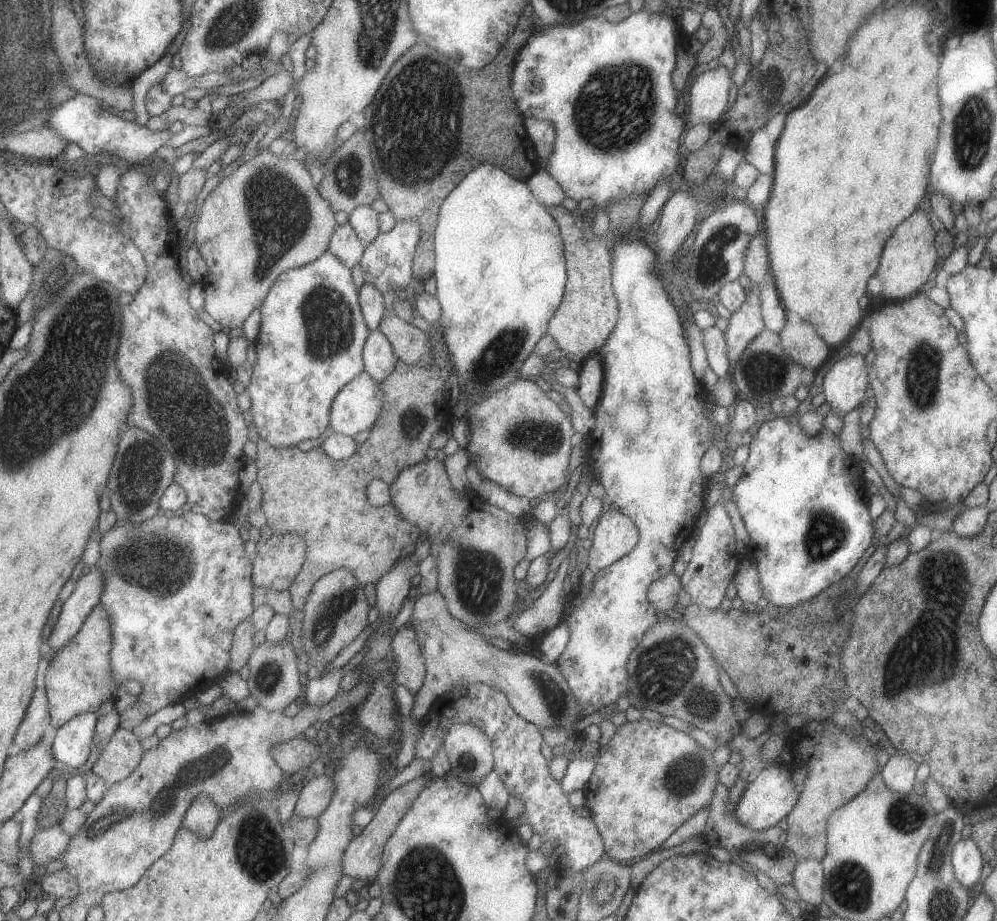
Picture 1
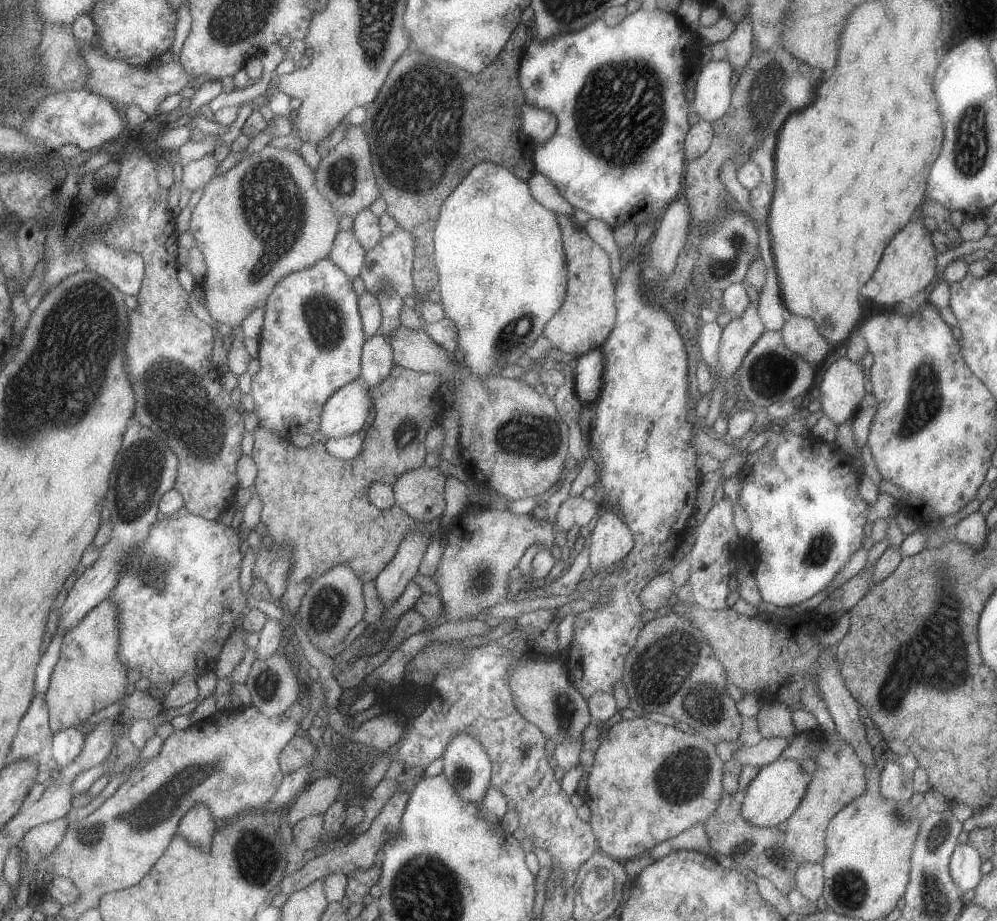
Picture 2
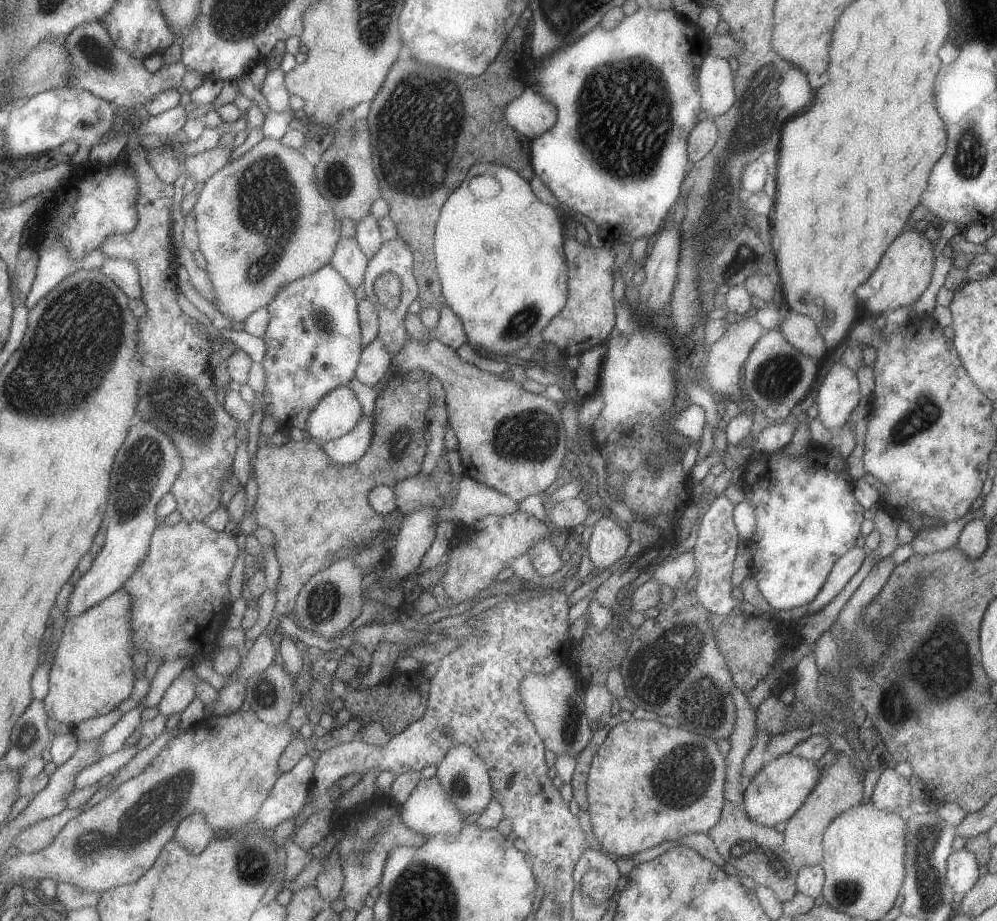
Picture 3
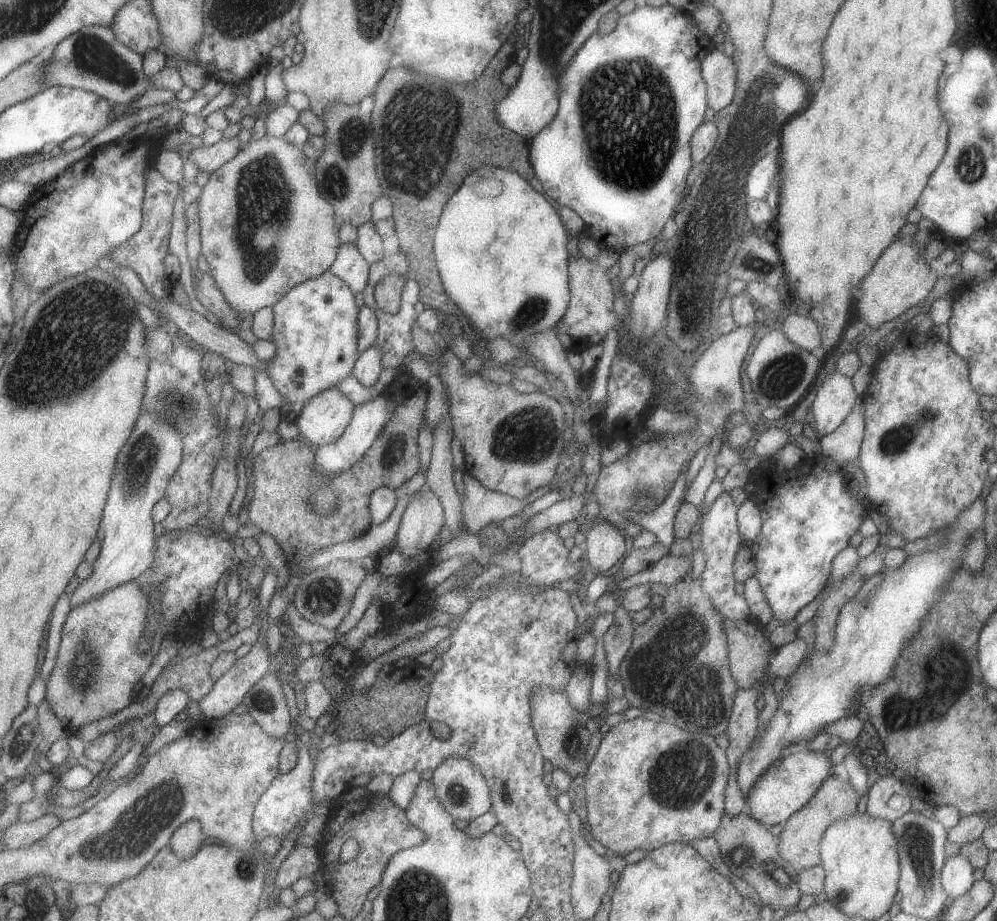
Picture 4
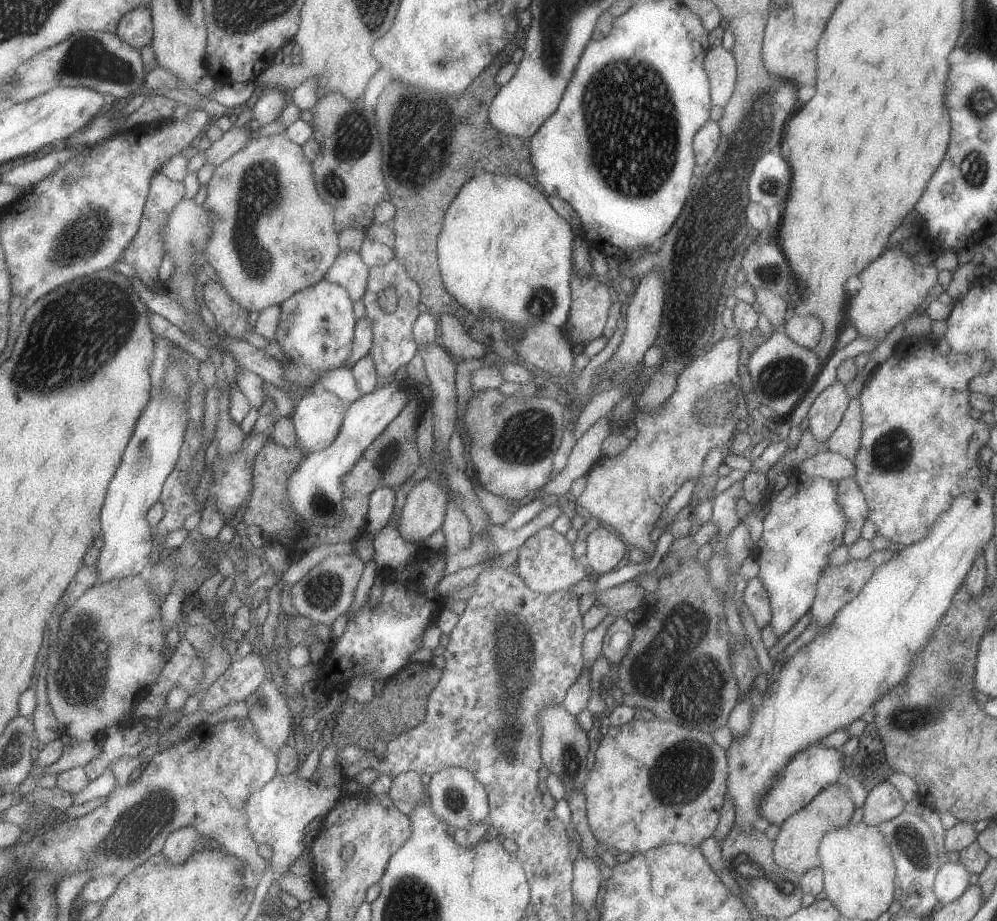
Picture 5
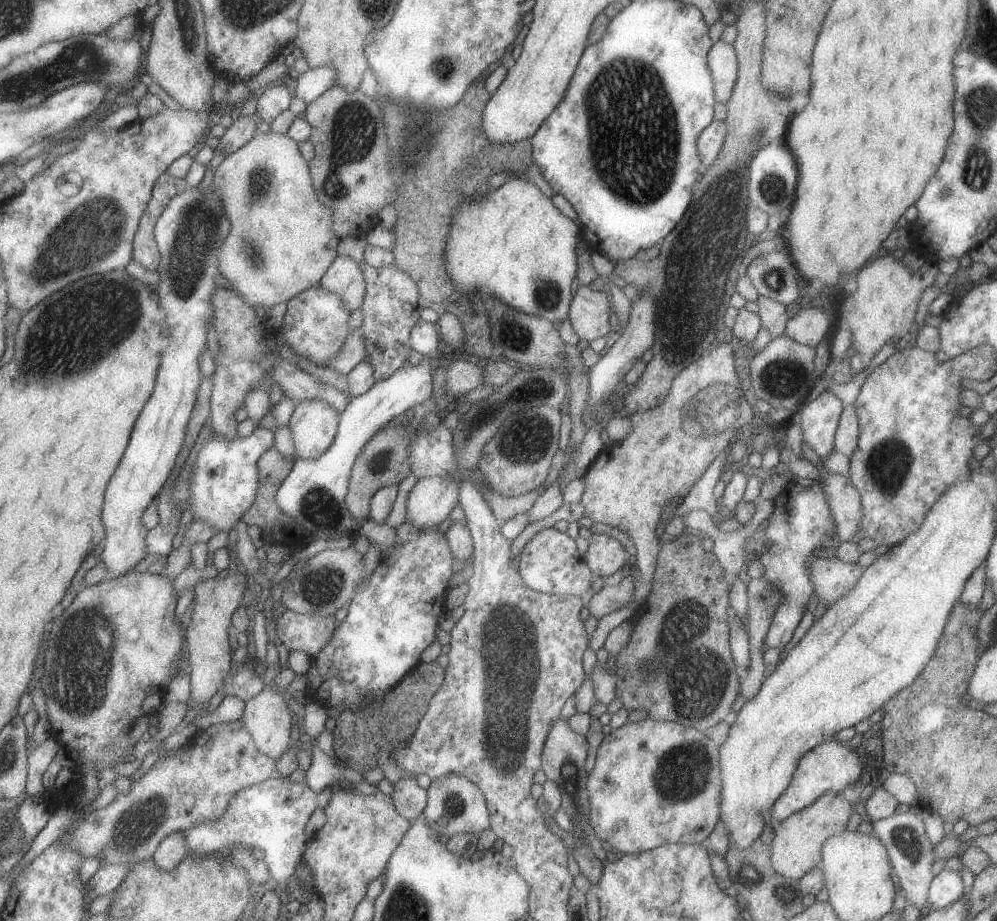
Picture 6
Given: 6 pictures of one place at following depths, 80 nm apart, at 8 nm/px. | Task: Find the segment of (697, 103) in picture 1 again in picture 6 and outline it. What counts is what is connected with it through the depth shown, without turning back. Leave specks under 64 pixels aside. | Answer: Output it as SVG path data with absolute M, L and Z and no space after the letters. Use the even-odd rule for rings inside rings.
M723 40L712 45L707 63L713 78L715 101L727 104L737 79L739 62L735 48Z

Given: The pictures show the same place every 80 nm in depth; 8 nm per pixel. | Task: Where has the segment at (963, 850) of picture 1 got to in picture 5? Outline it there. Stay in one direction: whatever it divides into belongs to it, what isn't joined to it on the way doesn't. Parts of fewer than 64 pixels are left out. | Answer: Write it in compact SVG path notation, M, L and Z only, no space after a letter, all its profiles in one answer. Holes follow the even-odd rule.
M947 860L939 868L935 880L935 893L940 905L945 905L960 898L969 887L968 878L971 875L971 872L962 861Z

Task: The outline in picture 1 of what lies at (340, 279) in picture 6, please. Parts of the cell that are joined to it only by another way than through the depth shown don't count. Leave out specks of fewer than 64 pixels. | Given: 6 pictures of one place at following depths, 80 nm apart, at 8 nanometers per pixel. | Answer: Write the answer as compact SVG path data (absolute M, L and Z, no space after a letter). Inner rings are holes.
M351 223L339 226L331 242L331 250L353 270L363 262L367 244L359 237L356 227Z

